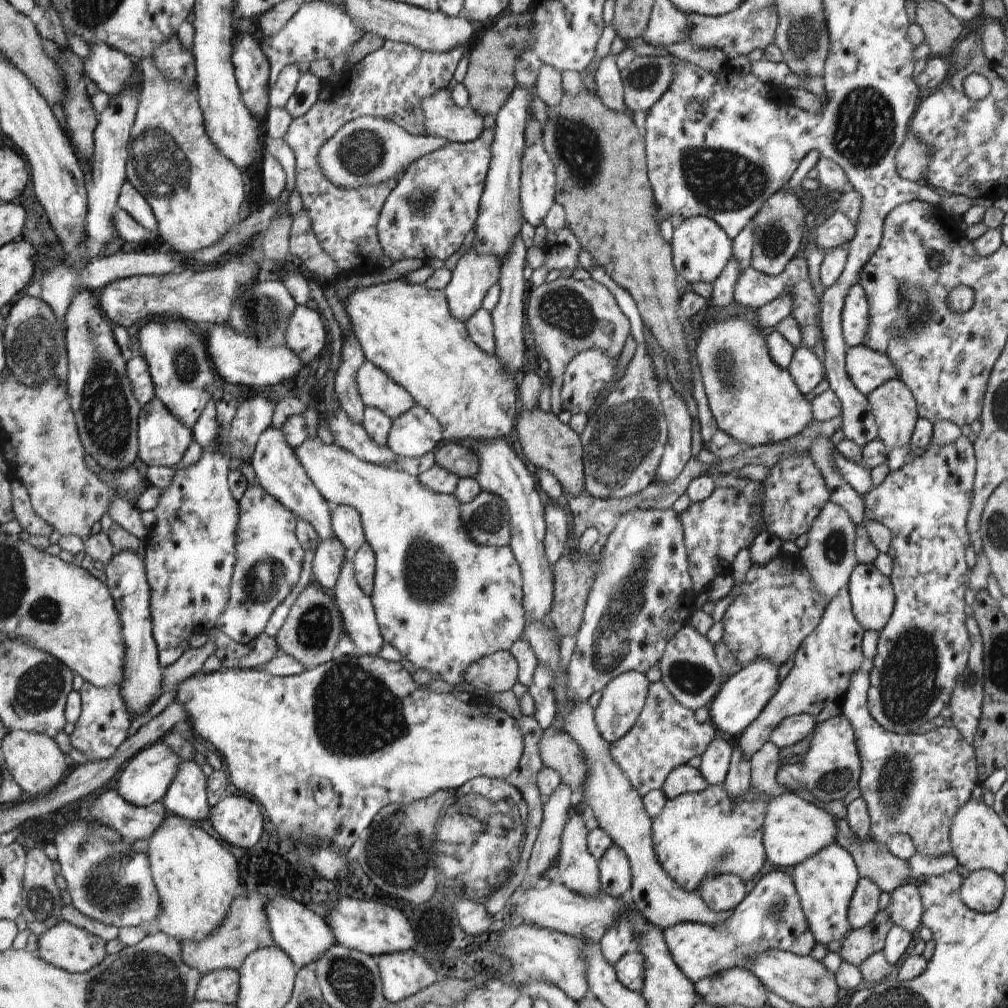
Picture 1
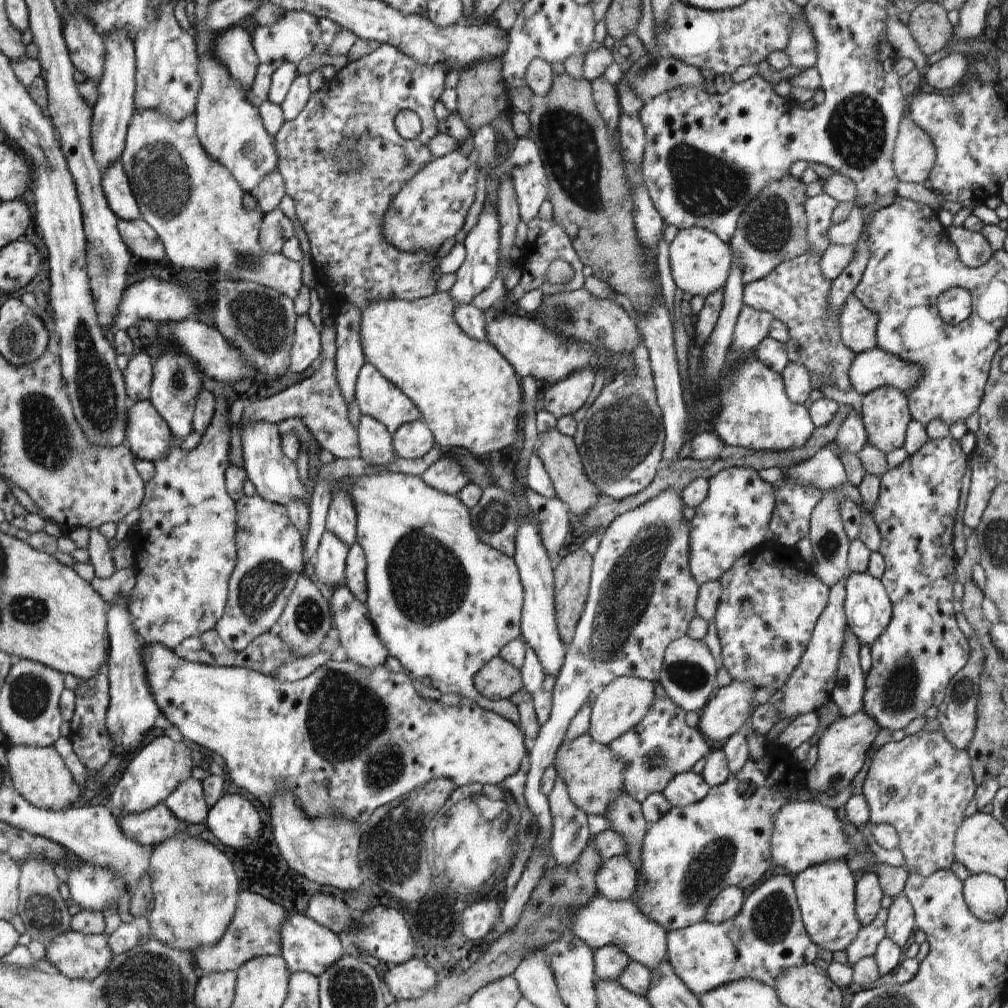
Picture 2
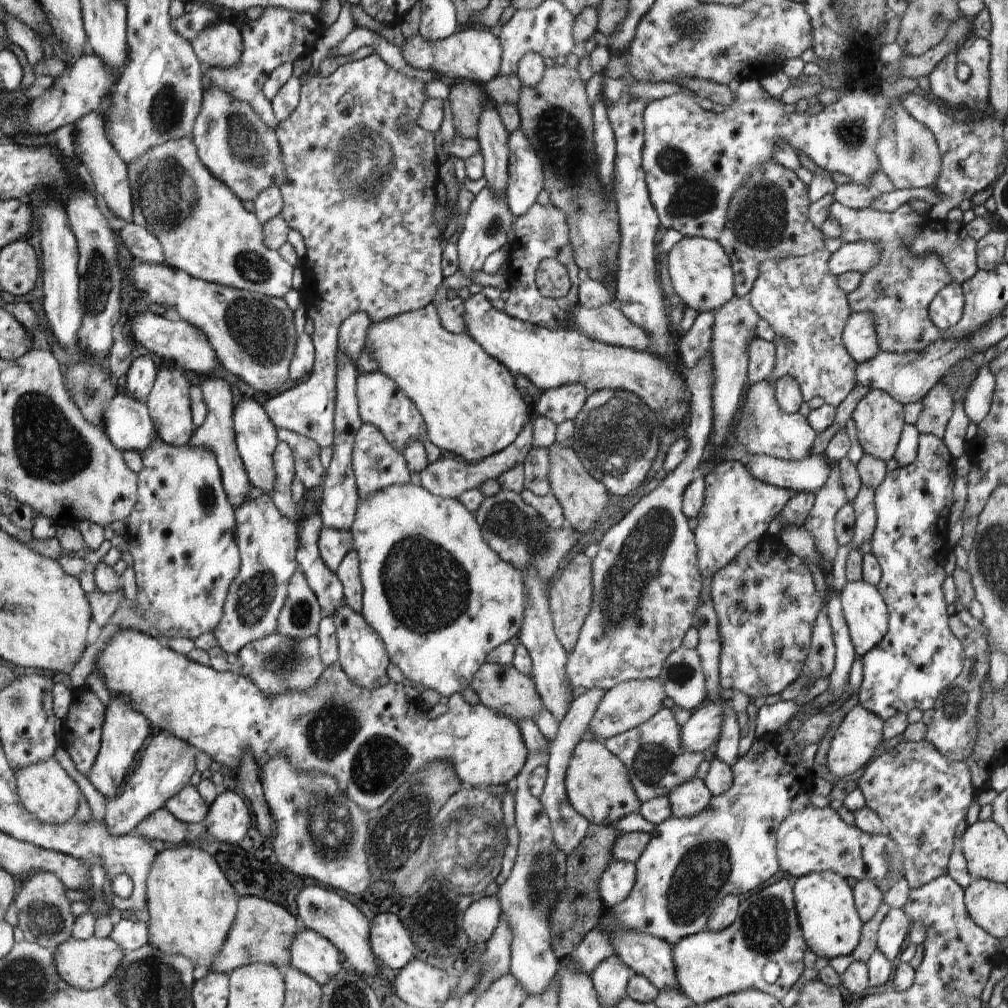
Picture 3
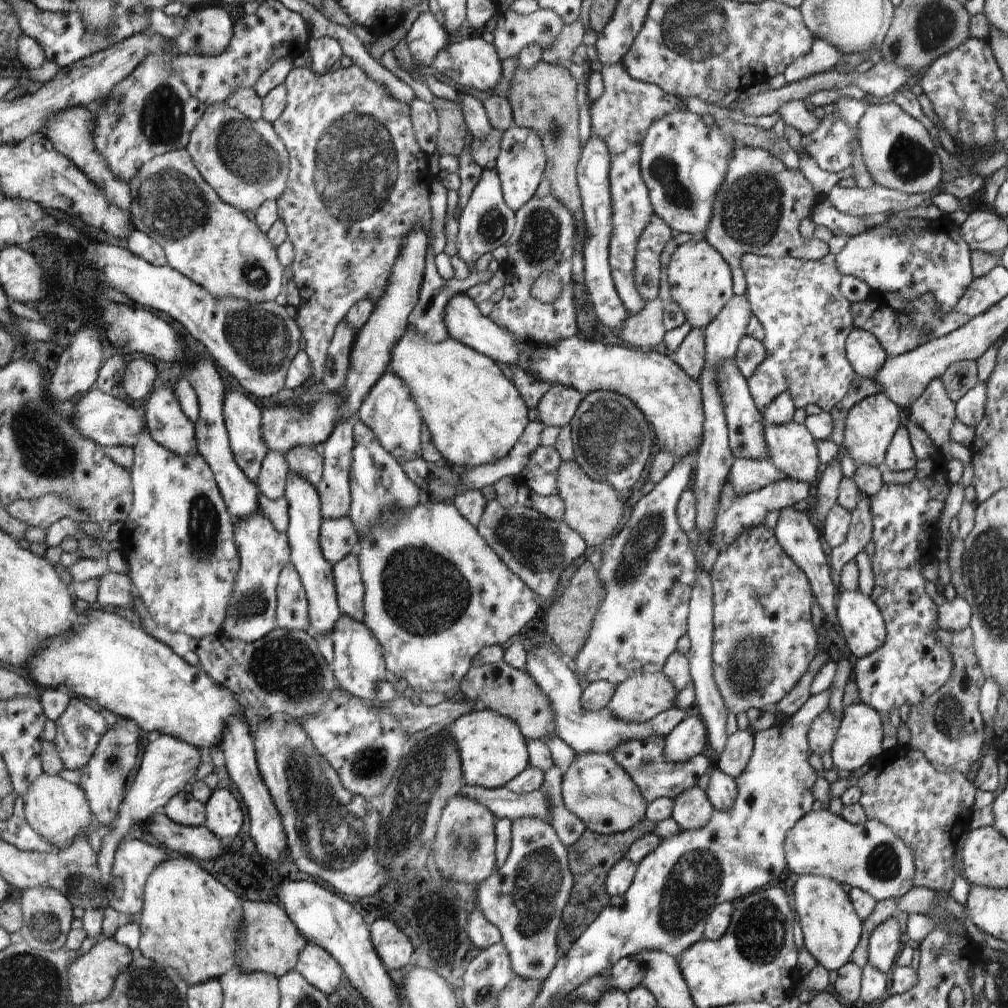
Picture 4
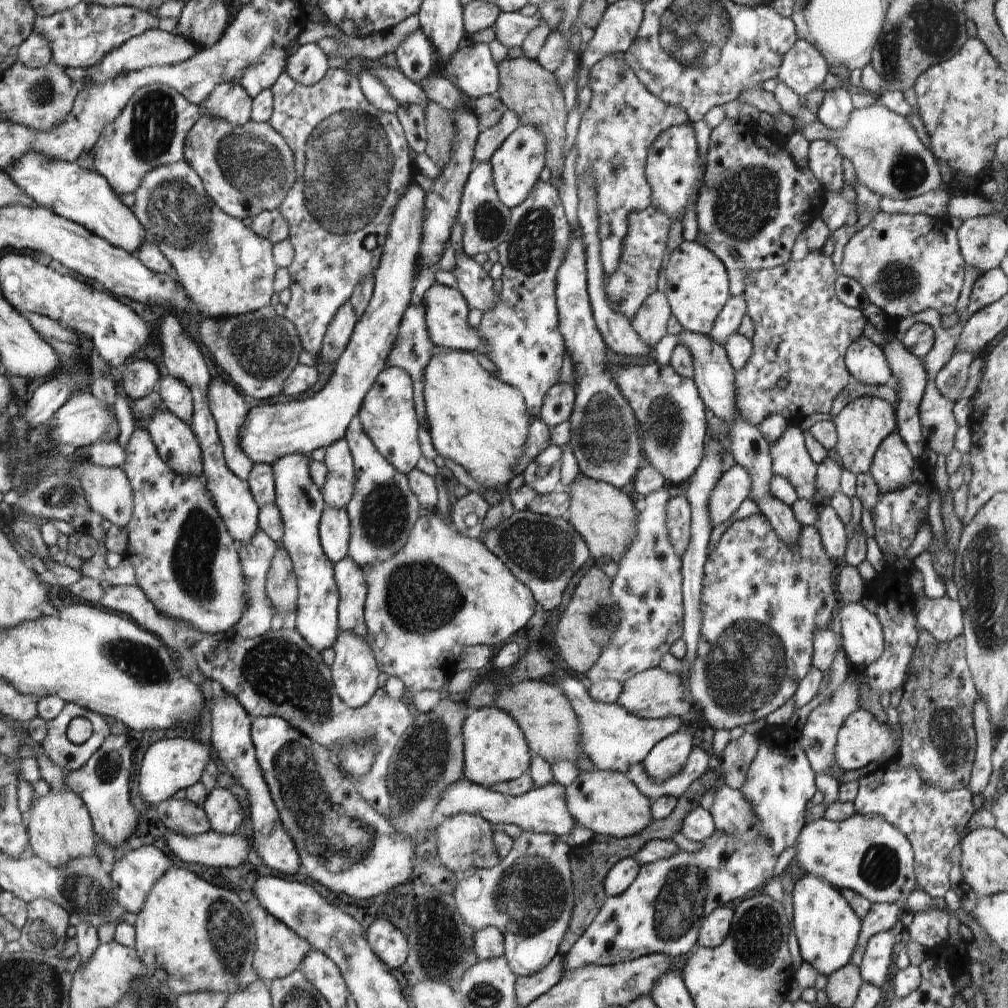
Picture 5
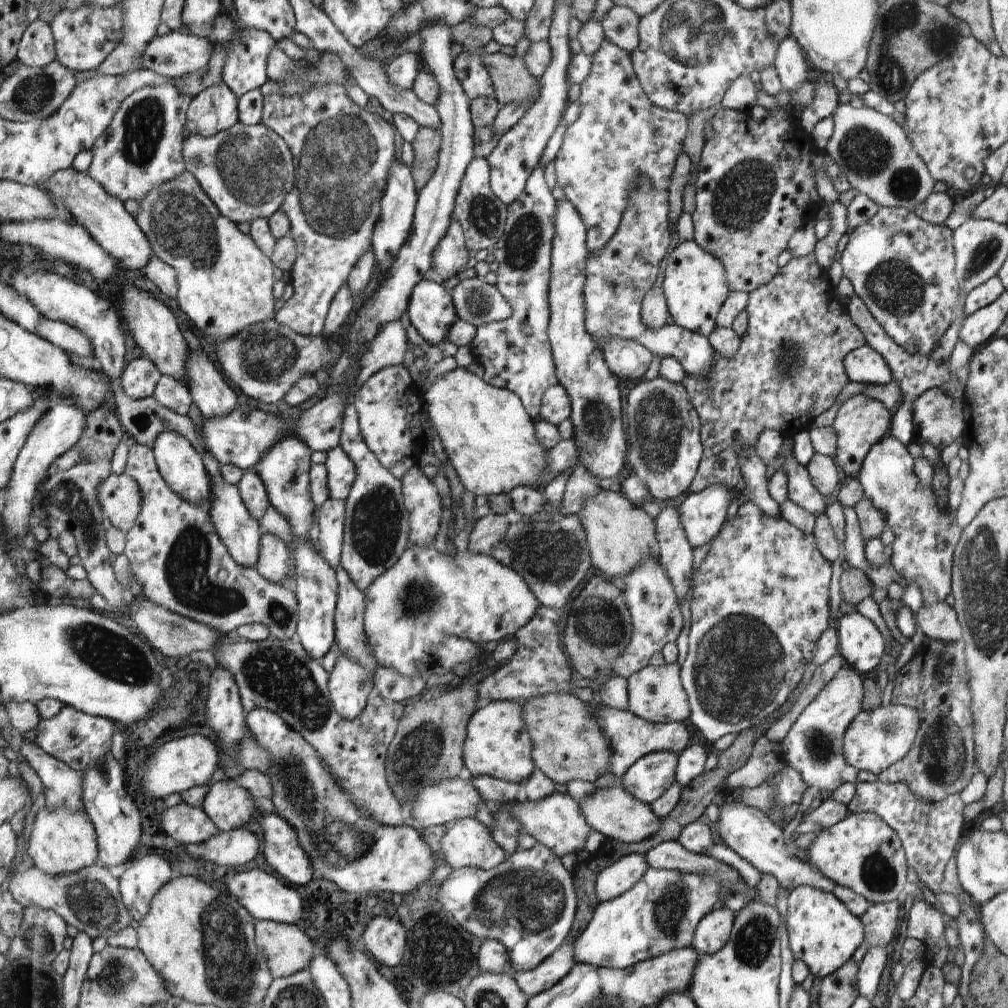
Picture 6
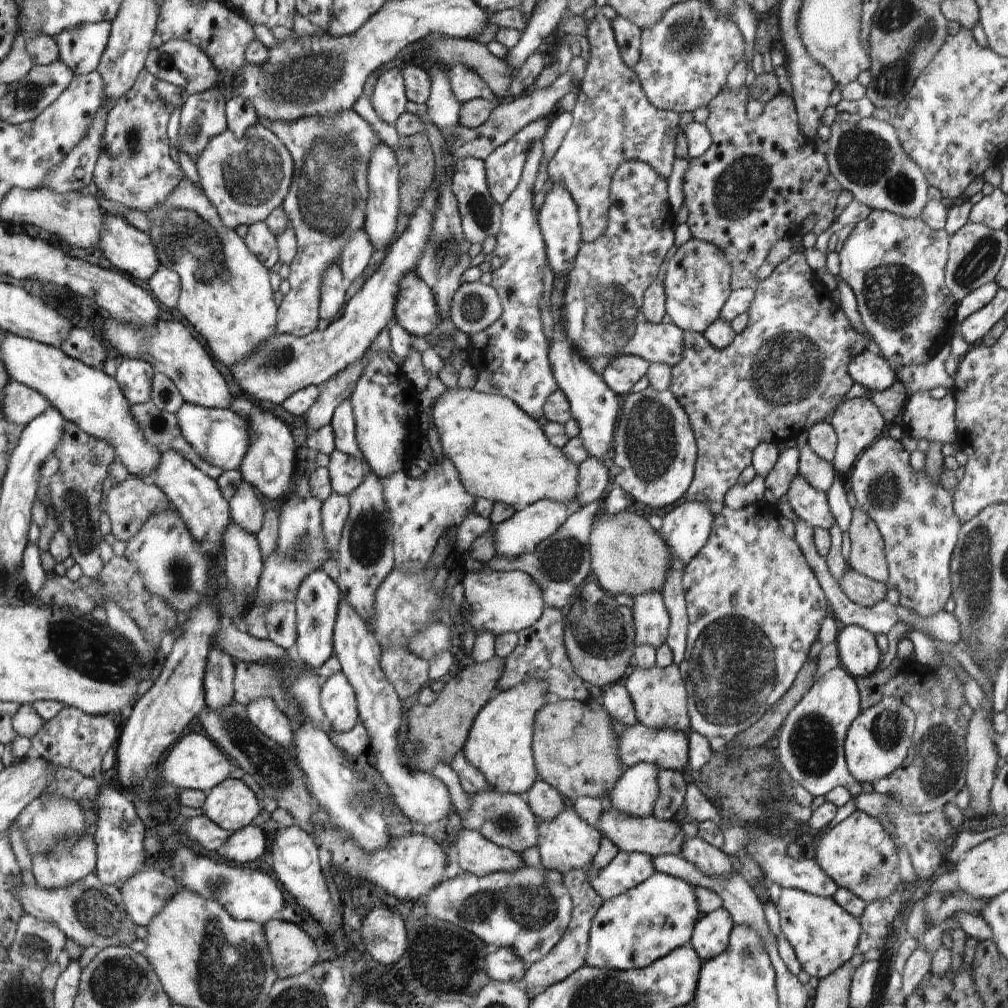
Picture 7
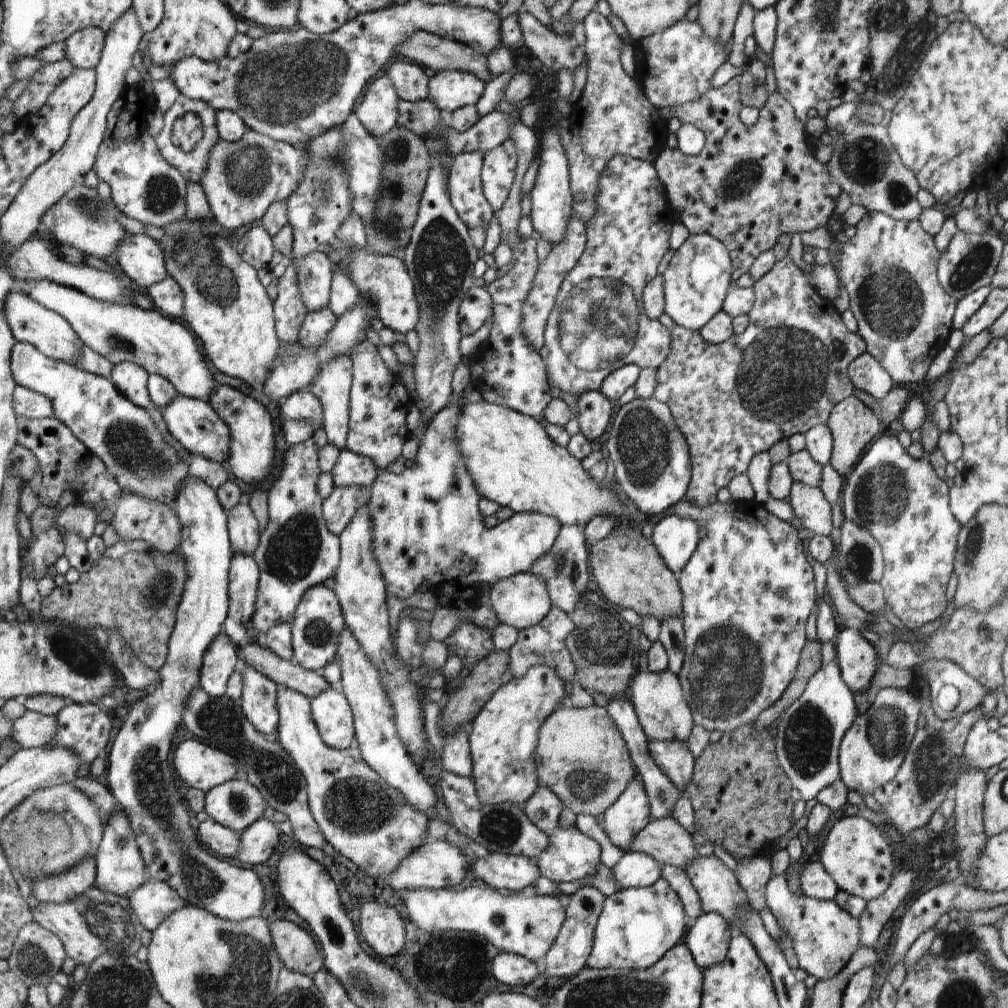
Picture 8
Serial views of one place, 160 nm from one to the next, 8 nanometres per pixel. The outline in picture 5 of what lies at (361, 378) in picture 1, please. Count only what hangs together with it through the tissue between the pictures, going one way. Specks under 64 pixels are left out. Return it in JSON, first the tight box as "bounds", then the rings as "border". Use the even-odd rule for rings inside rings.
{"bounds":[358,366,420,474],"border":[[[386,366],[371,390],[365,396],[363,406],[358,411],[359,419],[366,434],[378,448],[379,452],[398,472],[408,474],[416,469],[420,460],[420,447],[416,430],[418,421],[417,412],[414,412],[414,398],[412,398],[412,379],[409,372],[398,367]]]}

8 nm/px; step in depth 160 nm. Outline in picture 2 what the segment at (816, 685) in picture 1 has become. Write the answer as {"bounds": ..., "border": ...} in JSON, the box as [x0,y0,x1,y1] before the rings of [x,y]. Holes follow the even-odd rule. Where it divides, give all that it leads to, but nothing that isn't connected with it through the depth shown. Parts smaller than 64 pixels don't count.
{"bounds":[750,577,848,736],"border":[[[842,577],[836,584],[829,587],[828,604],[816,621],[808,646],[801,656],[798,666],[792,671],[784,686],[780,688],[783,692],[781,701],[764,703],[752,710],[750,724],[755,733],[766,736],[779,719],[816,711],[826,702],[826,698],[830,697],[830,692],[836,684],[838,661],[845,641],[845,626],[848,629],[843,607],[846,581],[847,577]]]}

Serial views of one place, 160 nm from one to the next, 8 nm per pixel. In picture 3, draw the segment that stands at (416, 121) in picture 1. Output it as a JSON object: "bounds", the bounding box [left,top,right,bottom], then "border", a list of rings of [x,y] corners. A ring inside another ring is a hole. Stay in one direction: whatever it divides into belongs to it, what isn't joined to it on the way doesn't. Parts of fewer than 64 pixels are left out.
{"bounds":[264,51,444,492],"border":[[[375,51],[372,55],[364,59],[348,62],[334,70],[328,78],[322,76],[301,77],[302,90],[301,102],[297,110],[289,119],[277,124],[277,140],[281,144],[281,153],[284,154],[285,180],[280,184],[280,193],[283,199],[281,216],[286,220],[288,227],[297,230],[304,239],[306,245],[305,261],[308,263],[307,271],[312,272],[315,284],[314,290],[318,292],[318,307],[308,313],[314,324],[312,332],[312,342],[314,342],[315,360],[312,374],[306,382],[290,388],[274,398],[270,398],[264,405],[264,411],[268,414],[270,421],[276,426],[277,438],[286,442],[292,450],[295,465],[295,478],[298,478],[309,492],[312,488],[318,488],[322,482],[322,474],[325,468],[320,461],[321,449],[325,447],[334,448],[337,443],[336,438],[336,408],[337,408],[337,374],[339,371],[338,342],[341,325],[345,323],[351,315],[356,312],[366,312],[371,322],[381,322],[386,318],[409,312],[410,310],[420,310],[428,304],[433,303],[437,298],[439,289],[444,283],[444,276],[440,270],[440,260],[442,260],[442,246],[440,246],[440,230],[436,228],[434,216],[436,210],[432,204],[436,204],[436,182],[438,182],[438,164],[436,164],[436,154],[434,154],[434,132],[429,129],[418,127],[414,122],[421,115],[426,102],[429,100],[427,84],[421,79],[409,77],[401,71],[390,68],[380,55]]]}

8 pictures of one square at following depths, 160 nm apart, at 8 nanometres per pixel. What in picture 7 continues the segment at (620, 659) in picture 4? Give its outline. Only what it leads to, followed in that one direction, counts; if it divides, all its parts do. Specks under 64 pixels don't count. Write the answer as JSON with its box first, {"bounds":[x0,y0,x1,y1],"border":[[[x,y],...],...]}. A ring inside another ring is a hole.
{"bounds":[631,592,670,649],"border":[[[661,592],[635,596],[631,611],[635,624],[636,645],[650,645],[657,649],[665,643],[670,615]]]}

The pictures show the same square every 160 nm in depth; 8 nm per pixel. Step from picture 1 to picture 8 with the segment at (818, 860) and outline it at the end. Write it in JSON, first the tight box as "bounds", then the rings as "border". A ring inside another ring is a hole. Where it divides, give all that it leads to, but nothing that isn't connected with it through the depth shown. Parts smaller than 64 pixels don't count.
{"bounds":[764,874,861,981],"border":[[[784,874],[770,877],[764,896],[765,906],[777,918],[783,932],[791,938],[799,967],[818,981],[834,978],[861,946],[858,919],[842,910],[834,899],[827,901],[804,894],[796,895],[789,889]]]}

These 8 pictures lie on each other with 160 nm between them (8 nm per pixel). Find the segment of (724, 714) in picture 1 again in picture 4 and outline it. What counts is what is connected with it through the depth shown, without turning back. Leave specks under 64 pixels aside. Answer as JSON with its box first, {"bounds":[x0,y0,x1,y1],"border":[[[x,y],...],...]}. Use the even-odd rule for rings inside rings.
{"bounds":[663,717,707,763],"border":[[[685,717],[664,738],[663,753],[667,761],[681,763],[699,755],[707,742],[707,732],[700,717]]]}

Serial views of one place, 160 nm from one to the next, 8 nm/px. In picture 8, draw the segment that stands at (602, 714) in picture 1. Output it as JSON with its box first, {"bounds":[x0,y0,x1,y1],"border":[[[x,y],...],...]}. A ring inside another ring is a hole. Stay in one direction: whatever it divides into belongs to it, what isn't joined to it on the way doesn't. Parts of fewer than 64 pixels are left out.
{"bounds":[627,669,695,741],"border":[[[670,669],[659,673],[638,671],[632,678],[627,696],[650,741],[686,741],[690,736],[695,725],[692,711],[684,700],[679,678]]]}

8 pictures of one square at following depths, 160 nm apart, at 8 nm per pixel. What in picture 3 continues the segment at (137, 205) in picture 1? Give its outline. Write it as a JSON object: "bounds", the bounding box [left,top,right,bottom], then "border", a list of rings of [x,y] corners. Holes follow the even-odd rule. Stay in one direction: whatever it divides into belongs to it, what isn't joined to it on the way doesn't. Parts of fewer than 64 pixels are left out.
{"bounds":[73,112,133,221],"border":[[[90,112],[73,126],[76,126],[76,158],[82,162],[94,180],[94,188],[104,198],[108,209],[116,217],[125,221],[133,220],[132,186],[129,184],[129,172],[121,154],[109,141],[104,119],[99,113]]]}

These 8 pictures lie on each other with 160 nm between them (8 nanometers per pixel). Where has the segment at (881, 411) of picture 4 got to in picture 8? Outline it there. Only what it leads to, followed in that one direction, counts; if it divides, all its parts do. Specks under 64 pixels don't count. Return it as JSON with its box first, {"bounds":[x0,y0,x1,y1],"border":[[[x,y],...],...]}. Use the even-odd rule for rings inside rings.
{"bounds":[827,395,884,478],"border":[[[850,395],[834,405],[833,411],[829,414],[827,425],[833,436],[833,451],[829,463],[842,478],[850,476],[860,458],[864,456],[866,446],[884,428],[881,420],[878,420],[872,411],[854,395]]]}

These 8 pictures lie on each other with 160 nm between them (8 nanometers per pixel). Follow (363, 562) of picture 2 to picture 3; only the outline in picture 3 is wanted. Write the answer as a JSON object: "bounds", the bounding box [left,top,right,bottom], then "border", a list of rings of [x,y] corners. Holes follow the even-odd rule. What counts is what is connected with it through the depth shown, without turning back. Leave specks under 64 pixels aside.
{"bounds":[336,549,362,613],"border":[[[355,549],[345,557],[336,574],[344,590],[344,603],[355,612],[362,613],[361,564]]]}

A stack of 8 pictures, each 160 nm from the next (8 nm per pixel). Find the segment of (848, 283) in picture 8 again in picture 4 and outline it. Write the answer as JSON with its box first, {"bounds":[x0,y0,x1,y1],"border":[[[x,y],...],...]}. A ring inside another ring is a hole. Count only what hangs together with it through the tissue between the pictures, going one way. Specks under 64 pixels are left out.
{"bounds":[835,214,974,314],"border":[[[894,214],[888,217],[888,222],[866,229],[845,242],[844,248],[835,255],[835,263],[840,274],[852,275],[863,280],[874,293],[898,293],[910,302],[924,293],[931,292],[938,311],[948,314],[974,279],[971,271],[971,250],[962,238],[961,227],[946,215],[934,220],[918,217],[899,219]]]}

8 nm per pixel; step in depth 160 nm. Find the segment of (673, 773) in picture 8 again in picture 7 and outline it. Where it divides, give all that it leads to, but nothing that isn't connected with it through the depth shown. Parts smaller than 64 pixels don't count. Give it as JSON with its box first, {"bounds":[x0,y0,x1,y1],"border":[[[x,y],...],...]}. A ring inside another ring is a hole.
{"bounds":[619,722,689,772],"border":[[[637,722],[631,727],[619,727],[619,733],[621,735],[619,759],[625,768],[638,763],[652,763],[660,769],[686,772],[689,759],[689,740],[683,732],[671,729],[654,729]]]}

